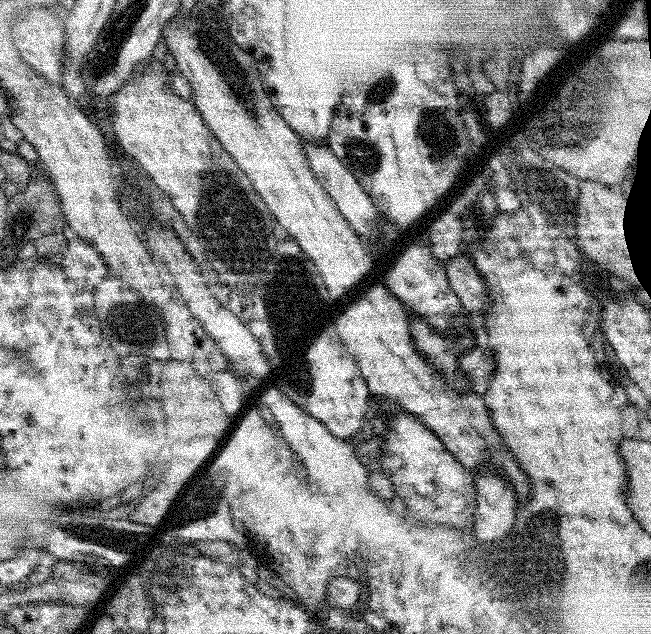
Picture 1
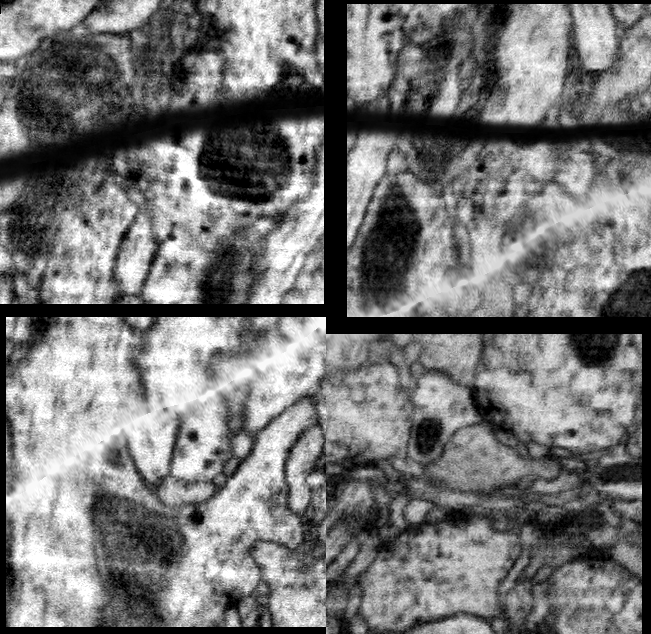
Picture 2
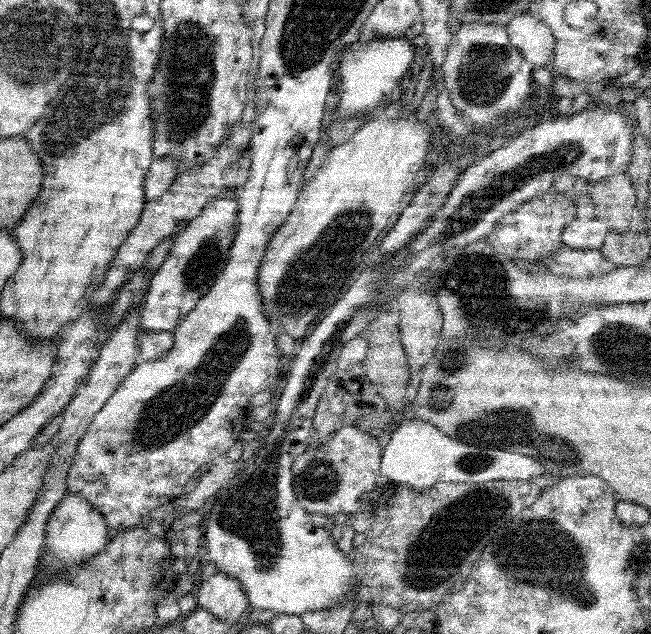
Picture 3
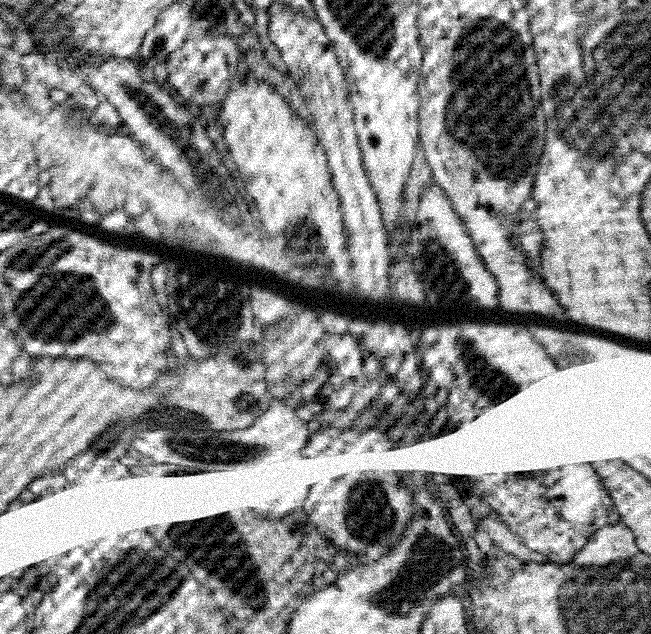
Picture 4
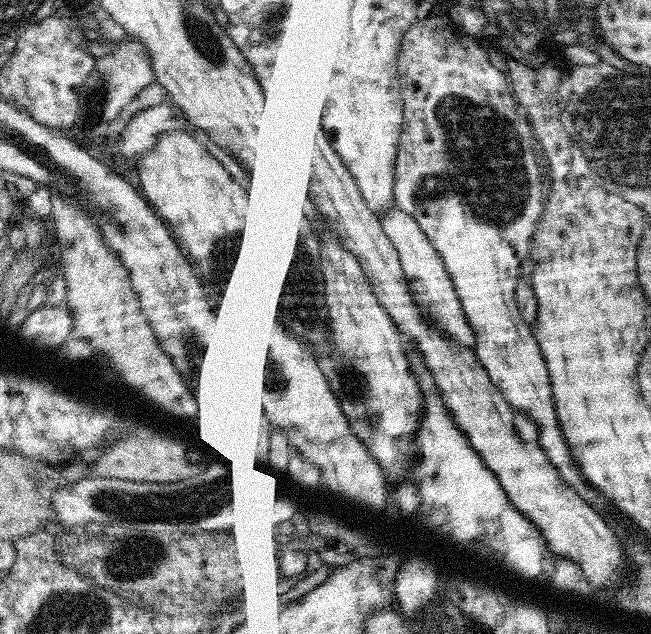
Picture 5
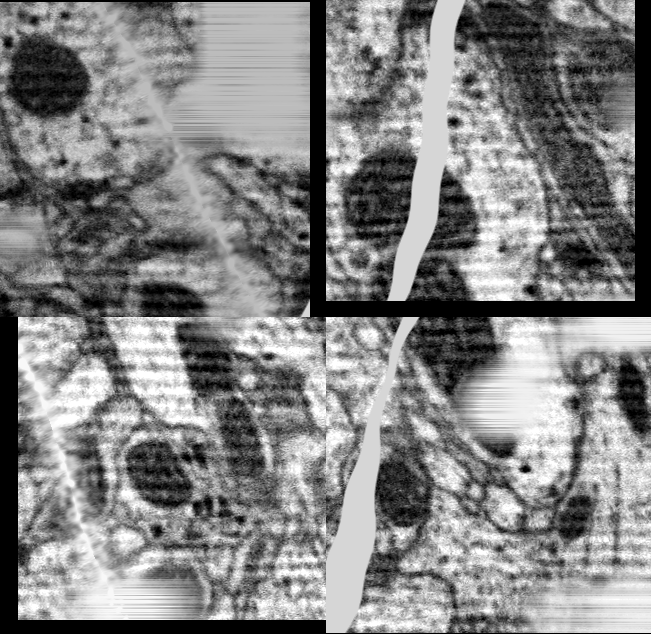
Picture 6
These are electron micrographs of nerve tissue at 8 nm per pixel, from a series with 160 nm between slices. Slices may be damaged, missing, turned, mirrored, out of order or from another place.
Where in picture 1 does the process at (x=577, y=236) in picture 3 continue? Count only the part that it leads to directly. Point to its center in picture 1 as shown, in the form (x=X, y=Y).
(x=82, y=265)

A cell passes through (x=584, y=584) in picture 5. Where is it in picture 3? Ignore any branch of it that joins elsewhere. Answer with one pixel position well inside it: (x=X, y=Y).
(x=74, y=533)

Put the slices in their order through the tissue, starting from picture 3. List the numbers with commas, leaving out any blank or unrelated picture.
3, 4, 5, 1, 2, 6

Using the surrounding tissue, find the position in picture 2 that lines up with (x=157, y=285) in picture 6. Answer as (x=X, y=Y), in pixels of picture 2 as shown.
(x=492, y=555)

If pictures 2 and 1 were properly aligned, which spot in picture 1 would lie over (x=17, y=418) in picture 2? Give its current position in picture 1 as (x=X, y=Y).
(x=635, y=458)

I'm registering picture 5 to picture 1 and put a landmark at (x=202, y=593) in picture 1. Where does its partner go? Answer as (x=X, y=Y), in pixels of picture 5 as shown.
(x=237, y=577)

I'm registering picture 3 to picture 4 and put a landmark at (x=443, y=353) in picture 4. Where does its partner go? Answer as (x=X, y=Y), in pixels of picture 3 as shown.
(x=247, y=358)

